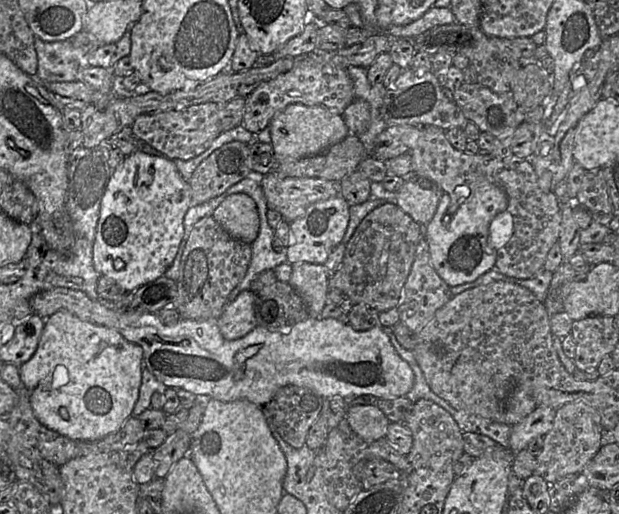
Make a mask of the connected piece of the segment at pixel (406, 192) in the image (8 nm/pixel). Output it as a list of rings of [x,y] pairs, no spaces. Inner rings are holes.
[[[408,179],[396,193],[396,205],[415,222],[426,226],[434,217],[443,195],[431,189],[424,189],[415,180]]]

